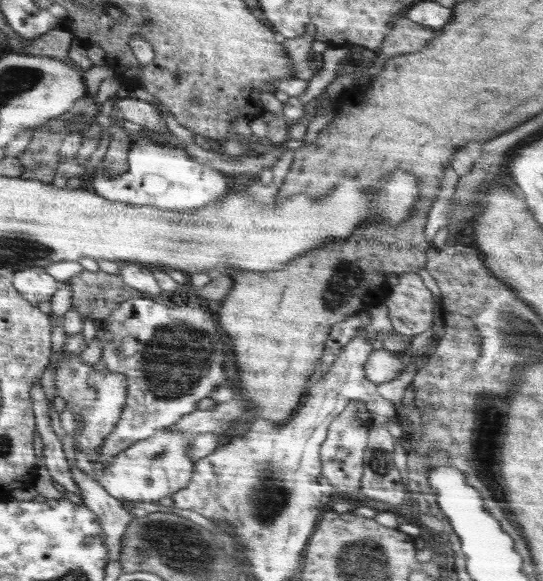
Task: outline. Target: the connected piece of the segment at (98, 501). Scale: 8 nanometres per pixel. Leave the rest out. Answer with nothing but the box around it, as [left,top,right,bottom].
[68,463,136,562]

